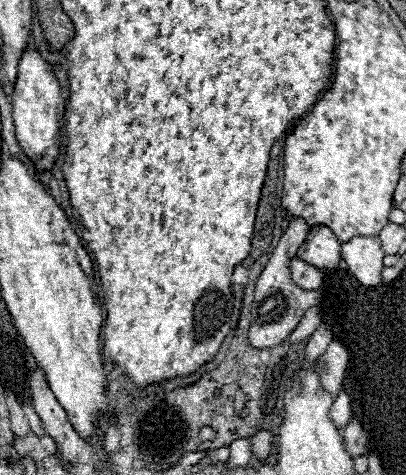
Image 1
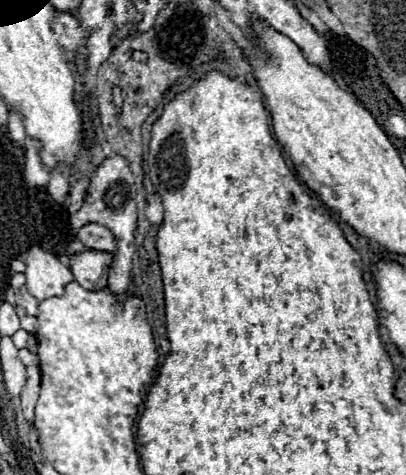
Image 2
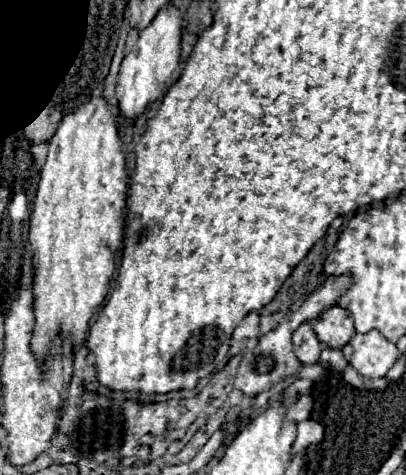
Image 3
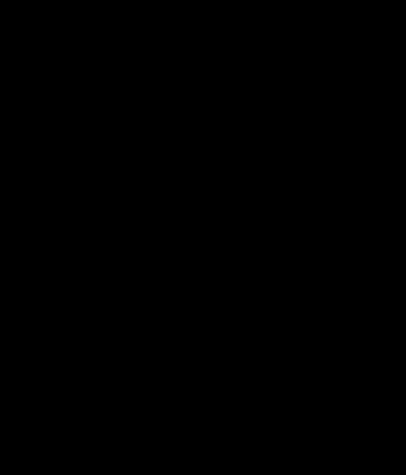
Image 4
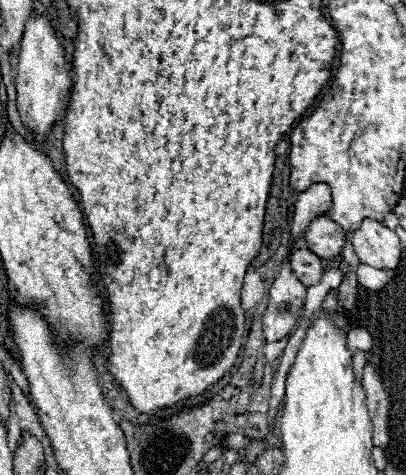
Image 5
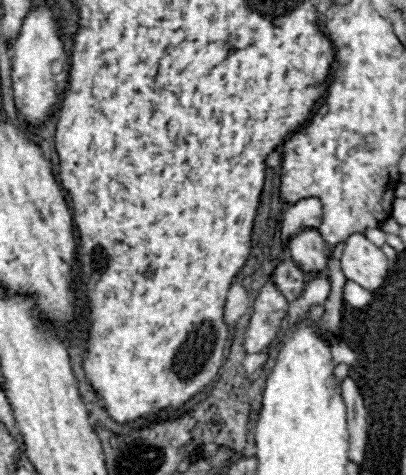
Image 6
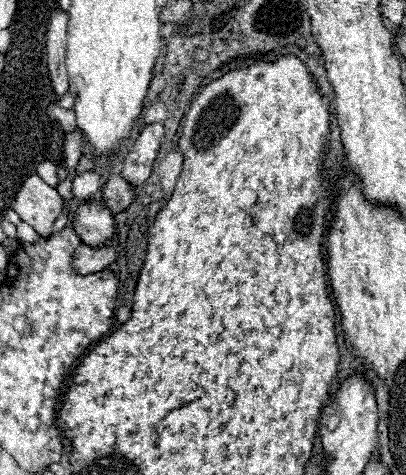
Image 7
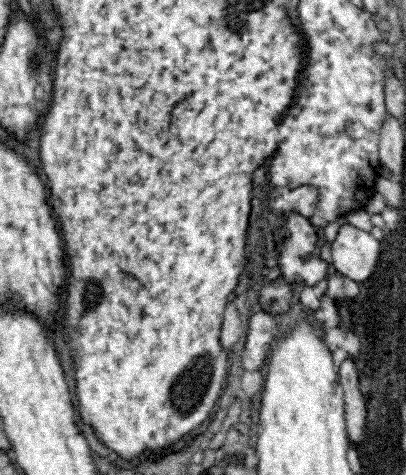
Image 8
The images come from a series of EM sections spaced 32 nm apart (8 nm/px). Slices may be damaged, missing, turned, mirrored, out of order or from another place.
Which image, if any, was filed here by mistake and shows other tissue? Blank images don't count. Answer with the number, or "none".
none

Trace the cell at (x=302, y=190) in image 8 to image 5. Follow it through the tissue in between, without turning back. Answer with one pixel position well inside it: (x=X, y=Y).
(x=318, y=199)

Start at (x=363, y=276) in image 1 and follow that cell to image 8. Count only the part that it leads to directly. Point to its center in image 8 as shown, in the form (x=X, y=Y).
(x=355, y=253)

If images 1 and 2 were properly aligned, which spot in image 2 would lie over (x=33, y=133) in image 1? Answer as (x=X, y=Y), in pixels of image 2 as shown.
(x=398, y=281)

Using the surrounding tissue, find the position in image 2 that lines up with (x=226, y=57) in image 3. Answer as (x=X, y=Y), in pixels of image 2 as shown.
(x=361, y=382)

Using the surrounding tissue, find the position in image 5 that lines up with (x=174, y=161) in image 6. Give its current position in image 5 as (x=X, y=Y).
(x=182, y=153)

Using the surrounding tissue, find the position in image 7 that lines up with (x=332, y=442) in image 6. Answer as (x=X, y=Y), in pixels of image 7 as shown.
(x=83, y=27)

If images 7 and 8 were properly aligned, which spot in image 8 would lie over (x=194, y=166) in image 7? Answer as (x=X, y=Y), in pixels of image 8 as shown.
(x=208, y=333)

